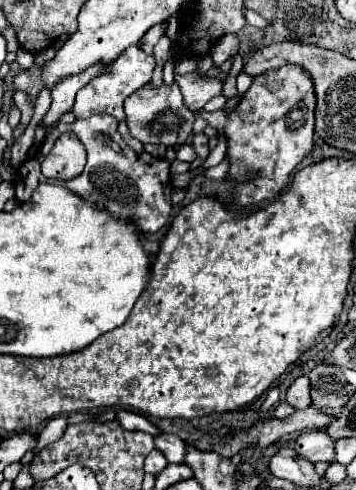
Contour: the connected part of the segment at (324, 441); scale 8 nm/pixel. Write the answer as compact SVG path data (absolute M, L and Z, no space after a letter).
M306 432L294 440L294 450L308 462L332 462L334 440L326 432Z

